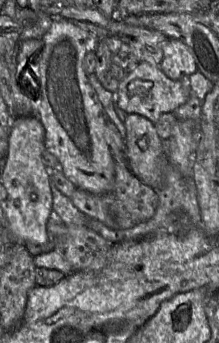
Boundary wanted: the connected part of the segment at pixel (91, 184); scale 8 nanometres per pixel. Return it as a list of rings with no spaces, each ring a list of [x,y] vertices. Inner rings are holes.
[[[54,21],[41,38],[20,41],[16,55],[17,69],[22,71],[22,67],[28,63],[27,70],[30,69],[39,79],[40,99],[34,116],[39,118],[45,129],[45,150],[58,159],[62,172],[78,189],[92,194],[104,194],[113,188],[115,168],[111,146],[113,132],[117,131],[89,84],[84,70],[85,55],[91,47],[95,49],[98,40],[71,22]]]

